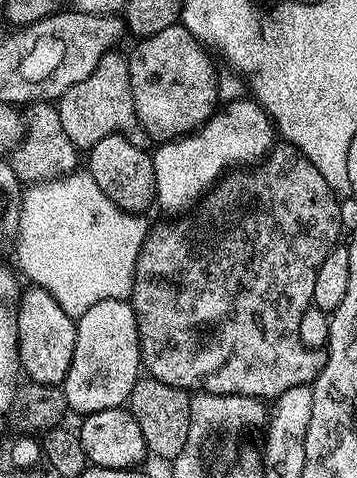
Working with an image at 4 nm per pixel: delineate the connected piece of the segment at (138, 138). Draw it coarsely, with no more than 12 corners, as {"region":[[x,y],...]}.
{"region":[[113,49],[58,100],[77,149],[102,137],[149,146]]}

